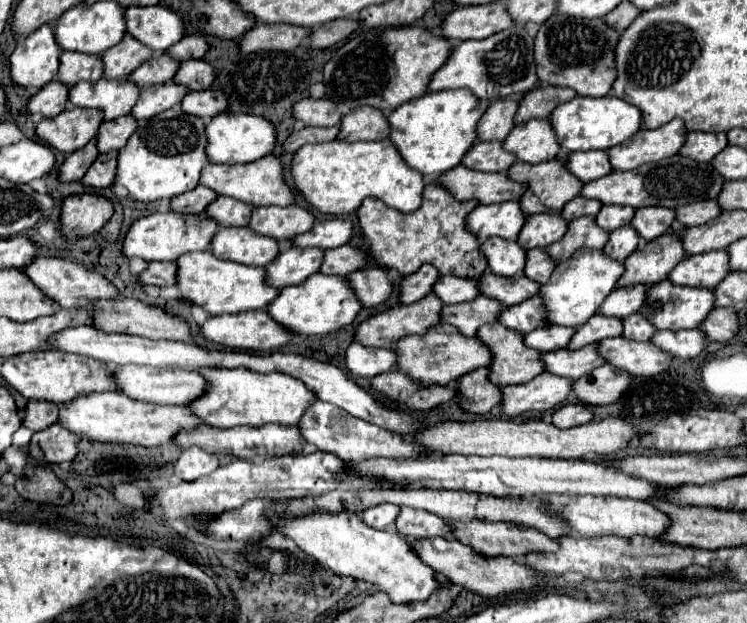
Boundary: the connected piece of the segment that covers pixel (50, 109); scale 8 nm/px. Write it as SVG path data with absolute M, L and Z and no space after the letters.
M53 79L37 95L33 95L29 99L27 113L29 115L39 113L43 117L55 117L65 109L65 95L67 93L69 93L69 89L59 79Z

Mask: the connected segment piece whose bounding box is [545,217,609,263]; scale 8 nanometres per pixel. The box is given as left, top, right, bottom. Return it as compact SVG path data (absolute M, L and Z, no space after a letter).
M581 217L581 219L573 219L573 221L569 223L565 235L563 235L559 241L551 243L545 251L547 251L547 255L549 255L553 261L559 263L559 261L569 259L569 255L573 255L577 249L601 249L601 247L607 243L607 239L609 239L609 233L601 231L601 229L593 223L593 217Z

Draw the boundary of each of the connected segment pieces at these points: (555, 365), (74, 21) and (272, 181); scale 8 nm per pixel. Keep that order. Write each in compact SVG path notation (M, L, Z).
M597 345L581 347L577 351L567 351L567 349L549 351L541 355L541 361L543 361L543 371L567 377L571 381L577 381L581 375L587 375L589 371L605 363L601 357L597 357Z
M101 1L93 5L75 5L73 9L65 11L59 21L55 23L55 41L63 51L77 51L85 55L99 55L105 49L119 43L125 35L125 21L123 21L123 7L115 1Z
M265 155L263 159L257 159L257 161L251 161L251 163L245 163L245 165L207 163L201 169L199 185L205 185L205 187L213 189L217 195L227 195L227 197L233 197L241 203L249 203L249 205L255 205L255 207L263 207L263 205L281 205L281 207L285 207L285 205L293 203L293 193L283 181L281 163L273 155Z

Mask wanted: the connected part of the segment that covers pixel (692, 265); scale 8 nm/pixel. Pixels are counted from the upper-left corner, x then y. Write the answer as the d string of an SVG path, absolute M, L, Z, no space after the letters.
M709 251L709 255L691 255L691 257L685 257L669 273L667 279L673 285L713 289L727 273L729 273L727 251Z

